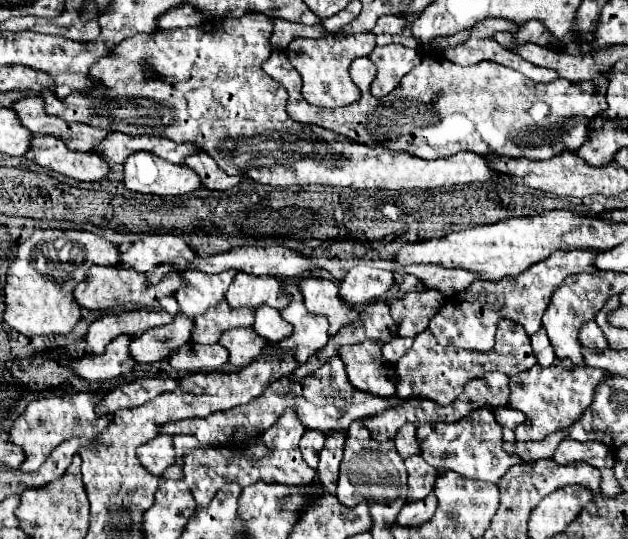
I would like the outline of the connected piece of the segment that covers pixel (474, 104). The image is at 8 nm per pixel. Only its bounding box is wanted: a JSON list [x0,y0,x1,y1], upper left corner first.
[263,50,609,160]

